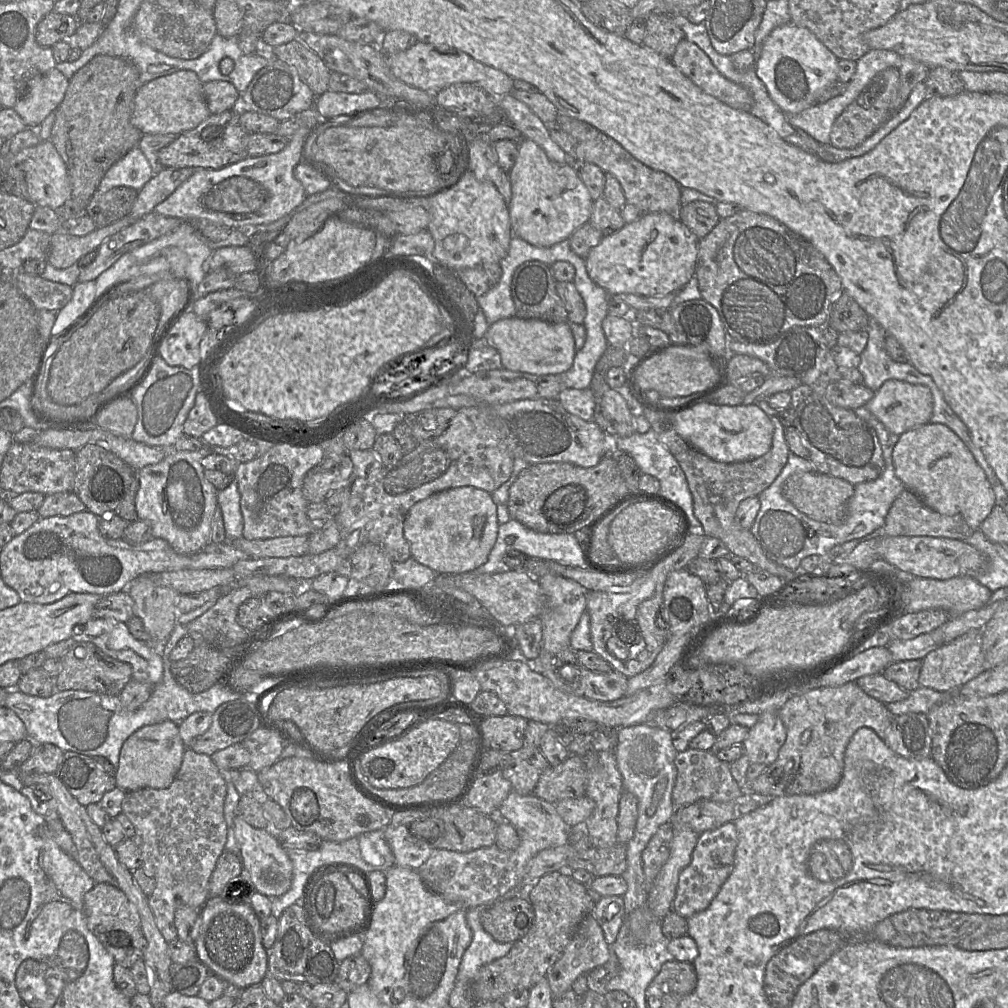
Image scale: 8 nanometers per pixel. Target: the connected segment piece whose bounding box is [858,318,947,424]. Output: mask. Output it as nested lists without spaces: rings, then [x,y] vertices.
[[[870,318],[868,331],[868,342],[860,355],[859,371],[863,376],[863,384],[876,392],[887,380],[894,379],[911,384],[921,384],[927,386],[933,396],[933,413],[930,418],[931,423],[944,424],[947,422],[938,421],[936,418],[937,397],[933,386],[933,379],[926,374],[919,372],[909,362],[898,363],[887,353],[885,340],[887,333],[884,328],[874,318]]]

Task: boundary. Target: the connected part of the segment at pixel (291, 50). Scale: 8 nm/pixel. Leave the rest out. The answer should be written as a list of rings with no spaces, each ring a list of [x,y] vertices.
[[[299,40],[274,47],[274,60],[294,67],[316,97],[329,90],[331,71],[322,59]]]

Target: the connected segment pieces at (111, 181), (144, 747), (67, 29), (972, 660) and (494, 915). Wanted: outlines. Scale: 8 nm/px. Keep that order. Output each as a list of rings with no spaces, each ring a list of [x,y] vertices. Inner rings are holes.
[[[136,146],[109,168],[97,191],[105,192],[123,186],[139,191],[153,176],[149,161],[139,146]]]
[[[167,720],[144,726],[125,740],[115,772],[116,787],[131,792],[142,788],[165,789],[171,785],[181,767],[186,750],[178,724]]]
[[[52,11],[38,23],[36,42],[40,46],[52,47],[61,40],[71,40],[78,25],[77,17]]]
[[[970,630],[960,637],[929,652],[921,661],[919,685],[938,692],[954,693],[969,680],[985,671],[981,640],[982,630]]]
[[[518,896],[500,899],[483,910],[480,921],[483,928],[500,943],[515,943],[523,938],[534,921],[530,901]]]

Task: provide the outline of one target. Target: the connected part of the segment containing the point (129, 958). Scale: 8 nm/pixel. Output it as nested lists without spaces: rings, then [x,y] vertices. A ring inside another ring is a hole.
[[[95,883],[84,895],[84,914],[88,929],[112,955],[115,964],[130,969],[135,962],[143,959],[146,940],[141,921],[134,905],[120,889],[111,884]]]

